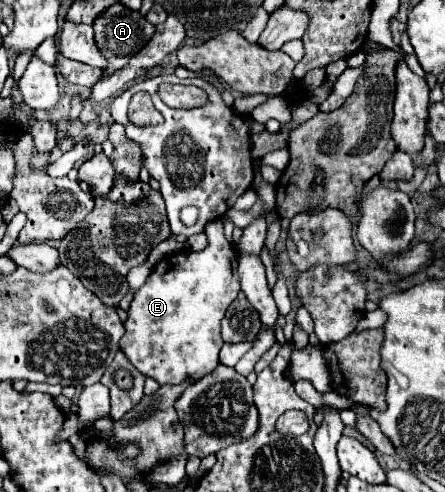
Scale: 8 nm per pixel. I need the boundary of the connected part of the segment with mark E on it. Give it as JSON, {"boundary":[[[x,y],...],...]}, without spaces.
{"boundary":[[[221,220],[209,222],[207,228],[205,228],[205,234],[207,234],[207,240],[209,240],[209,244],[207,244],[205,250],[201,250],[201,252],[195,252],[195,250],[181,250],[181,252],[173,258],[175,262],[171,262],[171,266],[169,266],[165,272],[153,270],[153,272],[149,274],[147,282],[145,282],[145,284],[139,288],[139,292],[135,294],[135,298],[133,298],[133,302],[131,302],[131,308],[129,308],[129,318],[127,318],[127,322],[125,322],[125,334],[123,334],[123,338],[121,338],[121,350],[125,352],[125,356],[131,360],[131,364],[133,364],[141,374],[155,378],[159,384],[181,384],[183,380],[189,380],[189,378],[201,378],[201,376],[213,372],[213,370],[217,368],[217,364],[219,364],[219,350],[221,350],[221,346],[223,346],[223,340],[221,340],[221,334],[219,334],[219,332],[221,332],[219,322],[221,322],[221,318],[225,316],[225,310],[229,308],[229,304],[231,304],[231,302],[237,298],[237,294],[239,294],[237,252],[233,252],[231,242],[225,238]]]}

